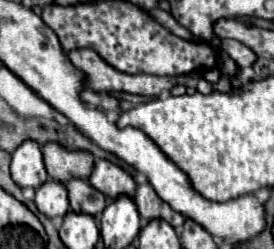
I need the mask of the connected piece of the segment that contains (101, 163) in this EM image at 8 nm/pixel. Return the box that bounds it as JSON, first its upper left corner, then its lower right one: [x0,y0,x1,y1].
[89,158,135,198]

